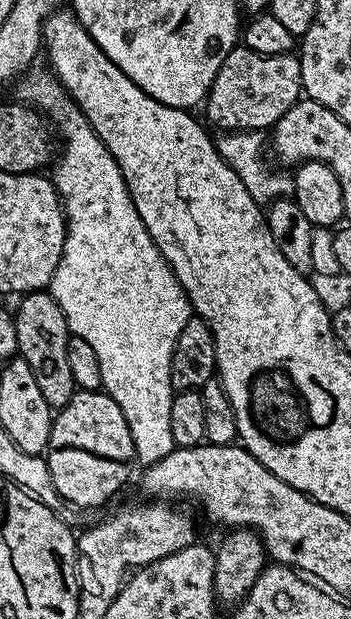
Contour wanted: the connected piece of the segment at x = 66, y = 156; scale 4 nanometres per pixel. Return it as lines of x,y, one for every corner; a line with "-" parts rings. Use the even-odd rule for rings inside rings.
44,71
36,85
22,85
18,86
18,100
38,109
61,138
61,152
53,165
53,180
63,201
67,234
61,263
57,263
57,271
53,271
49,292
64,312
70,332
85,339
85,343
97,351
97,363
101,363
102,392
109,394
117,407
121,407
125,423
129,423
129,435
133,435
136,462
146,467
165,459
165,455
177,448
173,430
169,427
169,407
173,396
170,360
173,359
178,336
193,317
191,303
171,265
161,255
157,243
153,243
145,223
141,223
141,215
137,215
137,207
129,195
123,173
113,155
109,155
109,147
101,143
97,131
93,131
85,115
75,106
75,100
63,90
61,82
50,71

